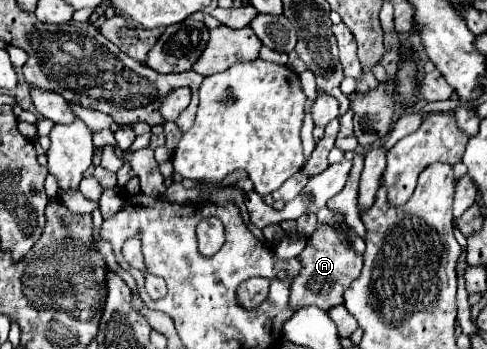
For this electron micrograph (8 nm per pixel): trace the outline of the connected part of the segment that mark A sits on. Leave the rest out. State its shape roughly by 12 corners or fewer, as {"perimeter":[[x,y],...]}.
{"perimeter":[[317,225],[297,259],[293,309],[341,305],[363,257]]}

